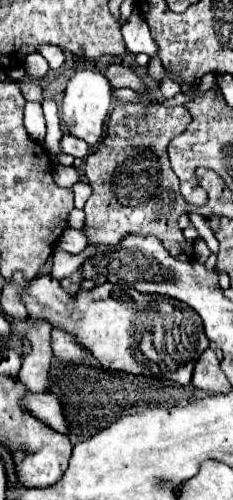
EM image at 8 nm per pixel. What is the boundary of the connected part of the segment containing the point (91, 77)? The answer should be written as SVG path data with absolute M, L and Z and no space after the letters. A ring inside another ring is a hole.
M78 71L66 87L64 99L62 99L62 125L66 131L78 139L84 139L90 147L98 145L102 141L102 127L104 117L108 115L112 99L112 89L108 79L98 71Z

